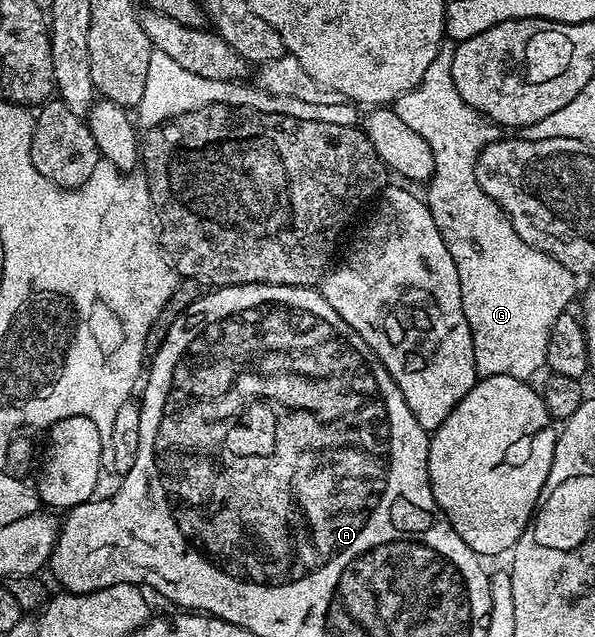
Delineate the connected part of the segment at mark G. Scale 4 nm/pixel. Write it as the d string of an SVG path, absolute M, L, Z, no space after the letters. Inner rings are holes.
M441 42L434 61L430 61L430 69L422 77L415 89L399 95L394 101L394 109L426 145L430 145L430 153L434 155L434 169L431 179L427 180L428 195L426 202L434 217L434 225L442 233L442 241L446 241L446 249L450 257L454 257L454 269L458 269L458 281L462 289L462 309L466 313L466 321L470 325L470 333L474 341L474 361L477 376L505 375L515 379L531 380L532 374L539 367L545 366L546 345L550 341L550 329L554 329L554 321L569 310L572 298L577 298L577 276L572 274L566 265L554 261L546 253L526 245L518 233L514 233L514 225L500 206L493 201L478 185L476 180L476 158L480 150L488 143L501 138L502 131L497 124L487 120L479 111L475 111L466 101L462 101L462 93L454 85L452 62L456 52L456 43Z

